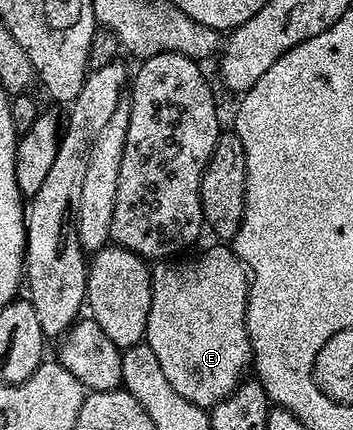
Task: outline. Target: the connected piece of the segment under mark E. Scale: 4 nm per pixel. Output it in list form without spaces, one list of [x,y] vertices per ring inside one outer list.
[[[213,244],[217,245],[190,261],[161,259],[152,266],[151,311],[147,311],[147,327],[143,338],[144,344],[155,351],[155,359],[159,359],[159,368],[171,387],[175,387],[183,399],[206,411],[212,410],[214,405],[234,393],[246,376],[245,368],[250,368],[253,359],[253,348],[245,322],[251,278],[245,262],[228,244]]]

